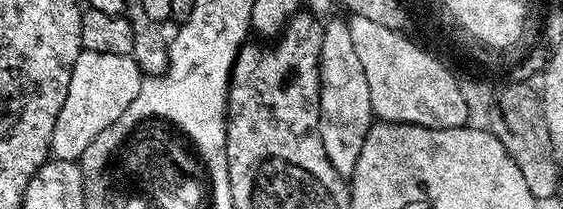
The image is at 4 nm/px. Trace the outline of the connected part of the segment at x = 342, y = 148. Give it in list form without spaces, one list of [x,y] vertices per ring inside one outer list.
[[[345,21],[325,23],[322,32],[320,52],[320,104],[318,105],[318,135],[324,144],[324,152],[338,174],[349,176],[360,160],[360,148],[375,117],[372,100],[368,92],[368,82],[364,68],[352,48],[350,27]]]

